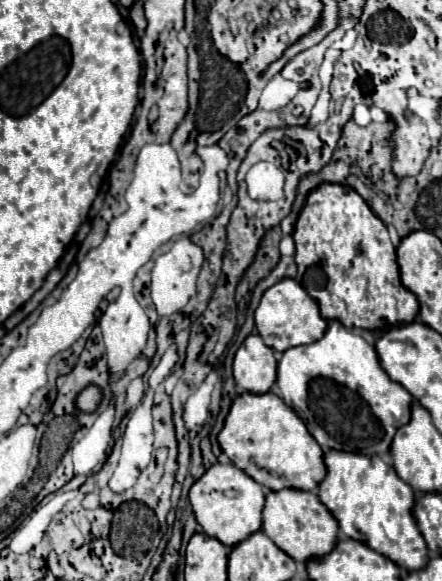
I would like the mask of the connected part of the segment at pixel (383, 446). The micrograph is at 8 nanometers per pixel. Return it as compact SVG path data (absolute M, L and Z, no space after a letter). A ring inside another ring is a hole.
M331 321L325 335L301 347L291 347L283 353L277 365L277 389L287 407L291 407L305 423L323 451L353 451L361 455L387 455L393 435L411 419L413 395L399 383L391 381L383 371L377 351L363 337L345 329L339 321Z

